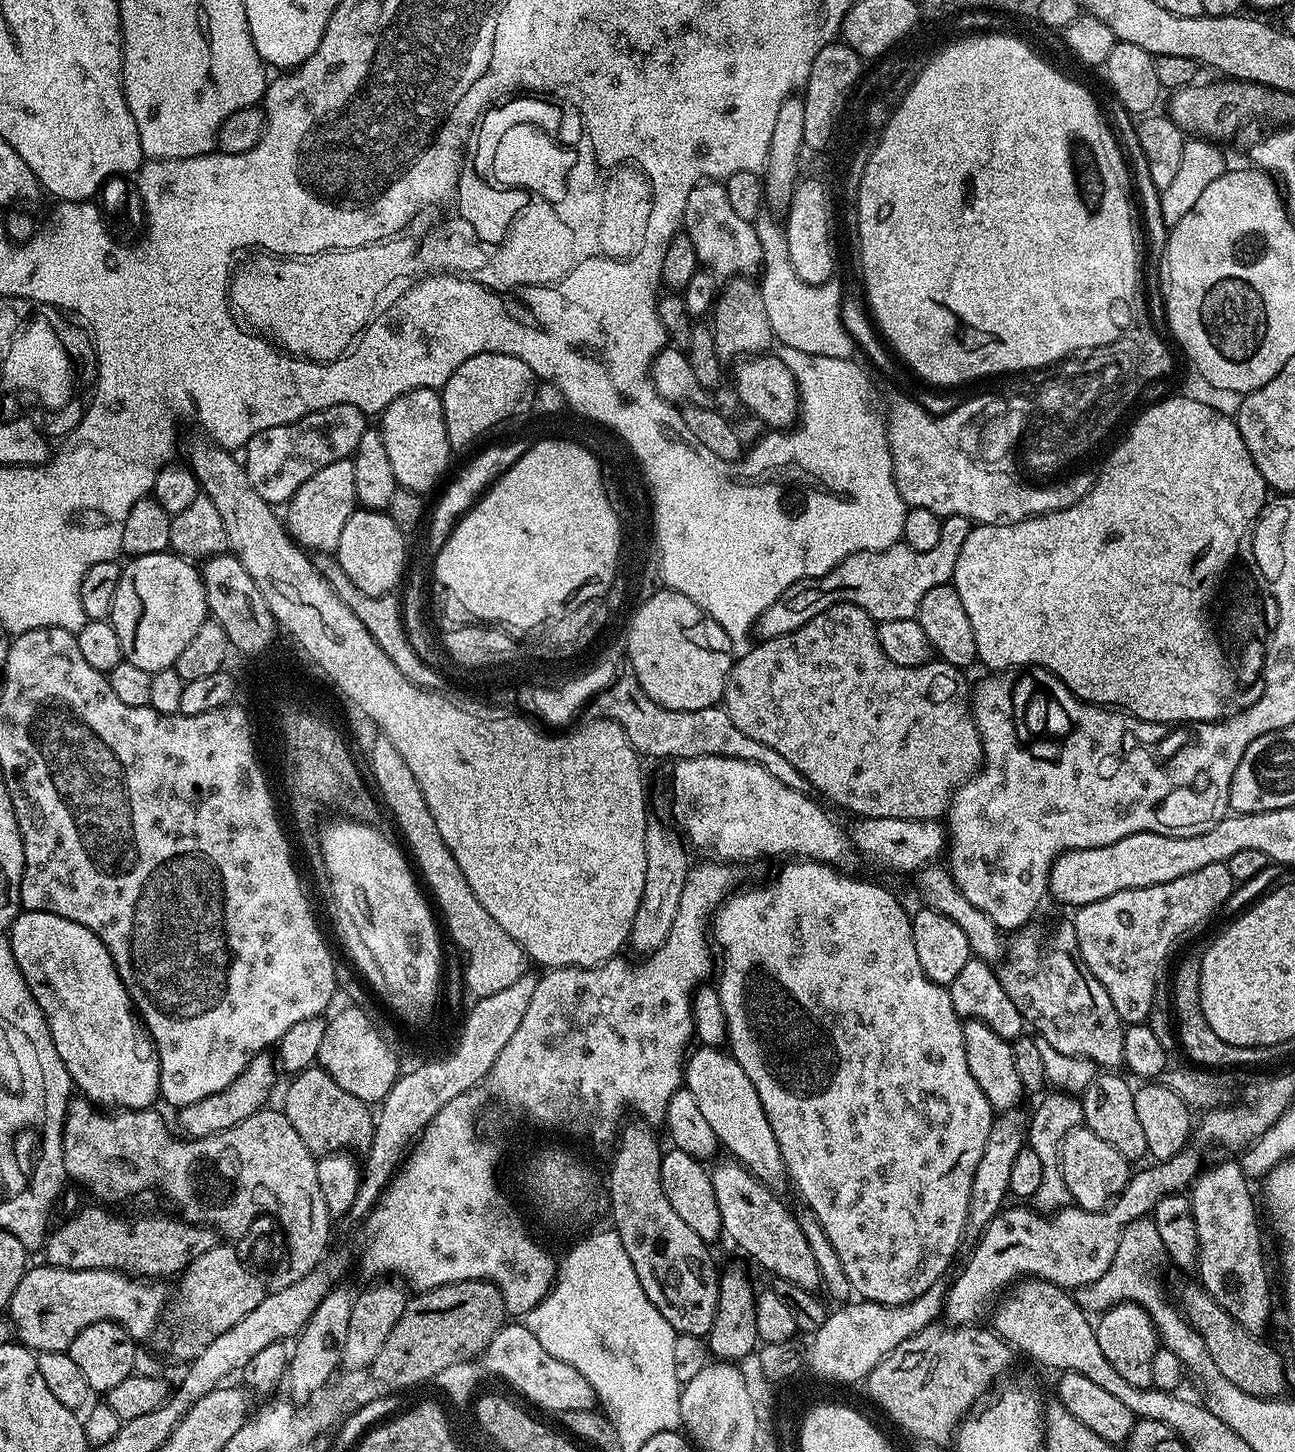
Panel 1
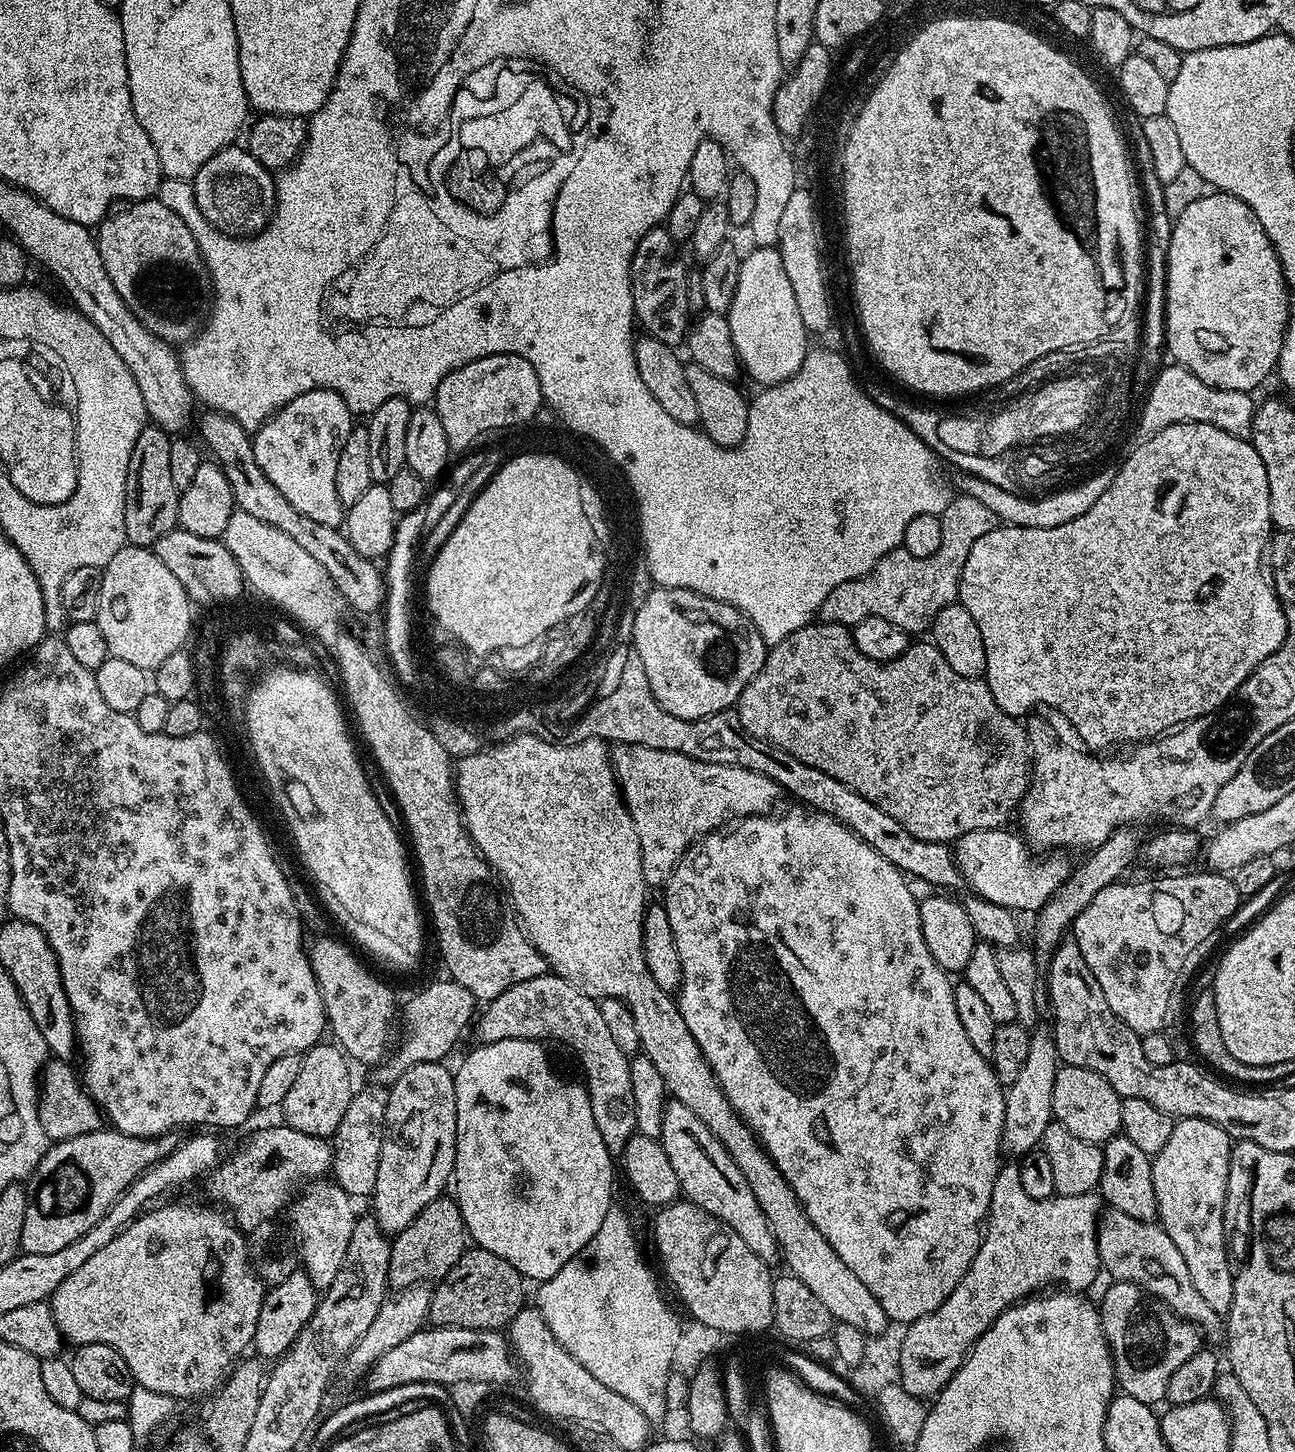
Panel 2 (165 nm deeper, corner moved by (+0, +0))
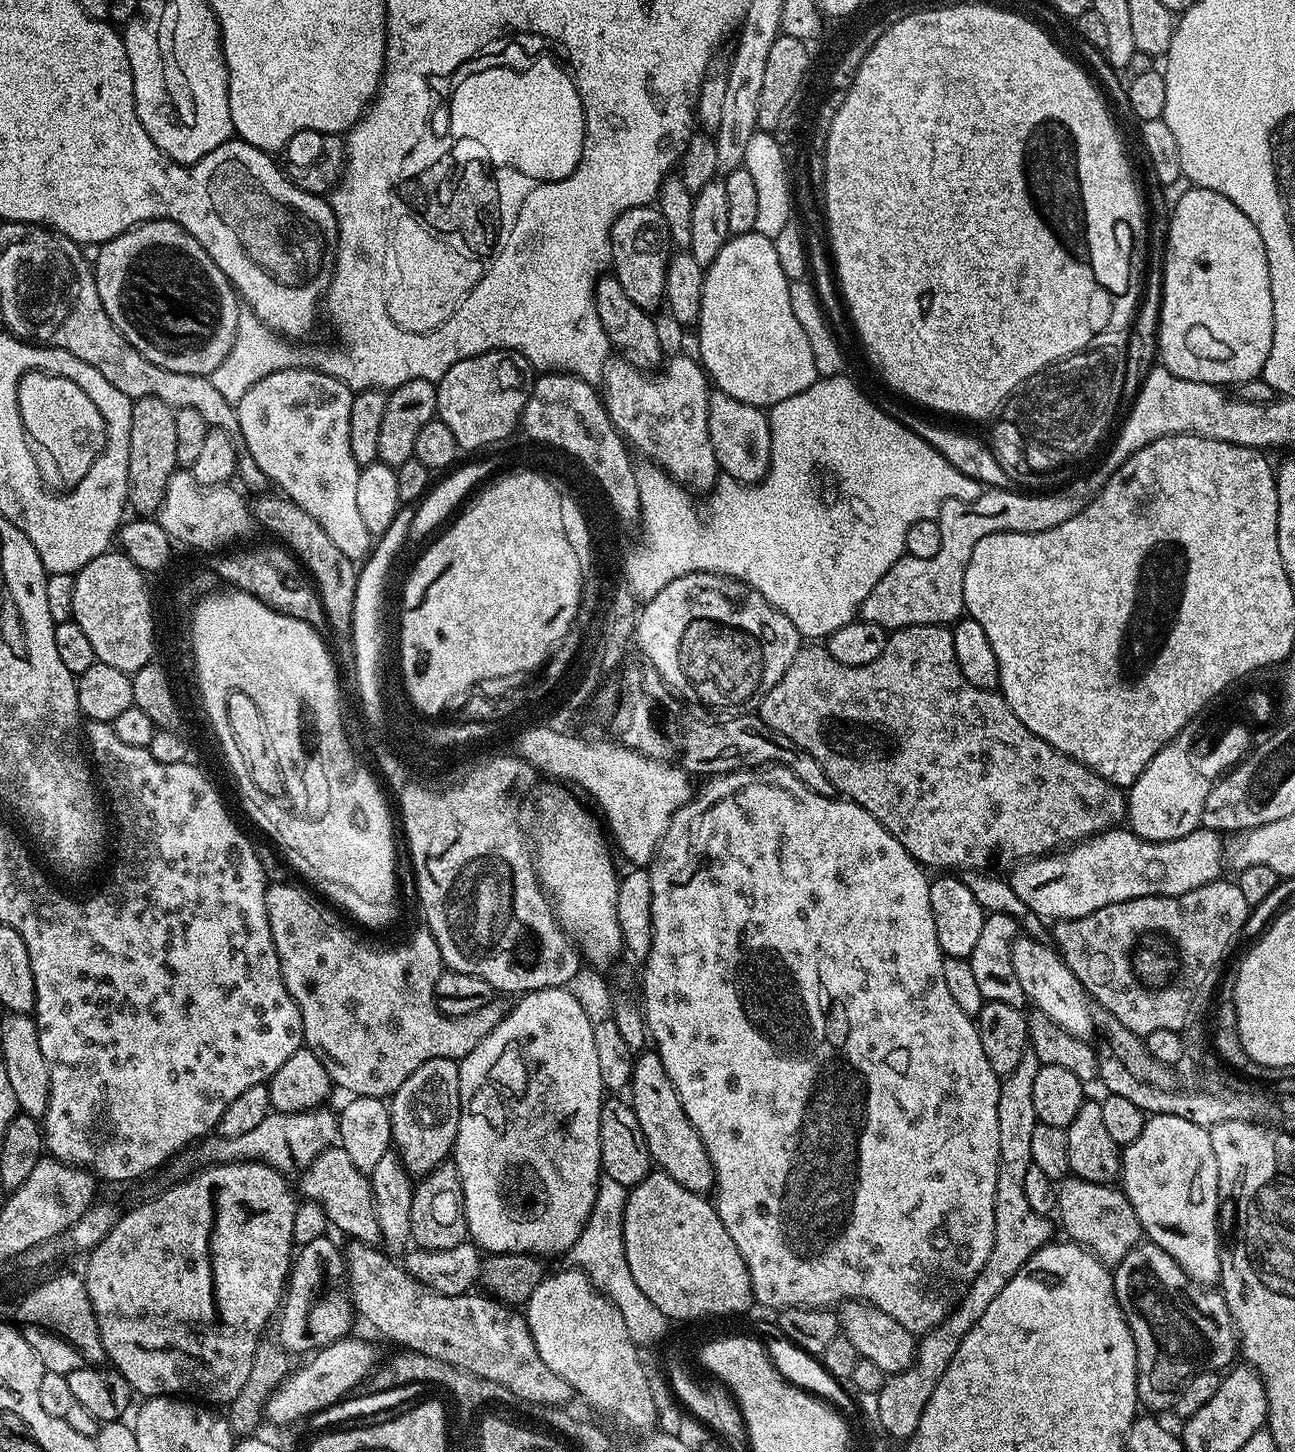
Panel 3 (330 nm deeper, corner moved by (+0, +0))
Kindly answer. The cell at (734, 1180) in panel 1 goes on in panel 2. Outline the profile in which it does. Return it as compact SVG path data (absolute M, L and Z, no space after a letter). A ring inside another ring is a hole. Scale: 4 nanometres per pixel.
M669 1099L668 1107L664 1109L659 1141L666 1150L666 1158L670 1158L670 1164L674 1166L674 1174L678 1174L681 1193L702 1210L726 1222L726 1226L730 1226L730 1230L734 1230L734 1234L738 1234L738 1238L742 1238L742 1242L746 1242L746 1246L750 1246L750 1250L754 1250L765 1264L775 1265L778 1245L766 1214L762 1214L762 1206L758 1206L746 1178L742 1178L742 1170L738 1170L734 1158L730 1158L706 1122L702 1122L690 1106L682 1106L682 1102Z

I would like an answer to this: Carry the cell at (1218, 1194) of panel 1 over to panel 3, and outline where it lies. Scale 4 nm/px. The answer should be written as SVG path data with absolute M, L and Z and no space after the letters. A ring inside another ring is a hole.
M1170 1114L1149 1115L1142 1134L1123 1145L1118 1184L1138 1214L1143 1235L1166 1250L1194 1282L1219 1285L1221 1194L1208 1129Z

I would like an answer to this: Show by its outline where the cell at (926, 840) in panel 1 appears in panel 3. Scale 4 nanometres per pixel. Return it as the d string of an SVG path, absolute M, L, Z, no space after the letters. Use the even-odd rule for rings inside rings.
M1117 826L1063 850L1057 850L1047 856L1037 856L1035 860L1026 860L1015 865L1010 872L1010 883L1014 894L1018 894L1018 898L1022 898L1022 902L1026 902L1026 906L1030 906L1034 914L1038 914L1045 921L1055 922L1082 918L1086 914L1094 914L1094 910L1102 910L1102 906L1134 898L1181 896L1190 890L1198 890L1198 886L1206 886L1221 879L1223 872L1220 871L1225 871L1225 868L1225 841L1221 833L1209 828L1201 826L1190 834L1173 840L1143 840L1127 827Z

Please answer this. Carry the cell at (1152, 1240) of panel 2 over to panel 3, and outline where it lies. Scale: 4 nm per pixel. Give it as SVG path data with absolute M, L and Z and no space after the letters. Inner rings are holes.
M1069 1175L1059 1181L1056 1207L1060 1224L1068 1235L1065 1237L1092 1251L1106 1265L1120 1264L1122 1258L1126 1258L1126 1254L1141 1243L1142 1229L1138 1214L1134 1214L1134 1206L1130 1206L1126 1194L1112 1184L1095 1184Z

